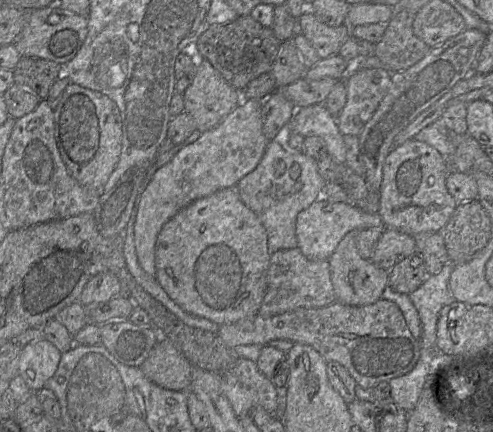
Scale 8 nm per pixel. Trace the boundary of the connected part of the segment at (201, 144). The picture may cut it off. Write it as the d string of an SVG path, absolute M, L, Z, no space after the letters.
M244 99L220 124L204 131L193 143L185 146L167 164L158 168L149 179L140 195L134 224L134 243L136 254L142 269L155 276L155 248L157 237L163 226L181 209L192 202L209 196L224 188L236 187L237 183L253 171L261 161L269 140L263 133L261 118L262 101Z

